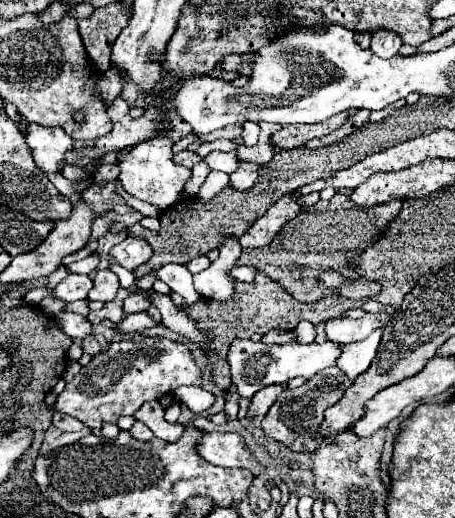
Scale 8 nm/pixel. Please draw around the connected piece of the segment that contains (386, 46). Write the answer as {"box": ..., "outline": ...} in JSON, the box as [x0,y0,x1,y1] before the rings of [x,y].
{"box":[369,29,403,57],"outline":[[[379,29],[379,31],[373,33],[369,49],[371,49],[375,55],[379,55],[379,57],[393,57],[393,55],[399,51],[401,45],[403,45],[403,43],[401,43],[401,37],[399,37],[397,33]]]}

